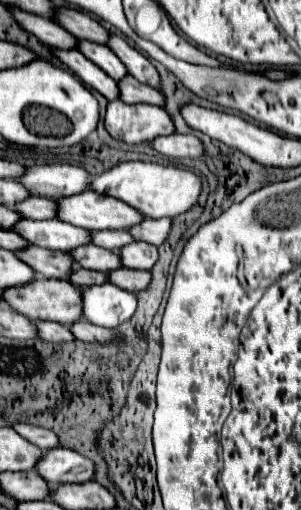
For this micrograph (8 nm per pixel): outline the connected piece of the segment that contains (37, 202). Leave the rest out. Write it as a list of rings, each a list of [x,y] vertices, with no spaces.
[[[32,196],[32,198],[16,204],[16,212],[20,212],[24,218],[32,218],[32,220],[56,218],[56,200]]]

